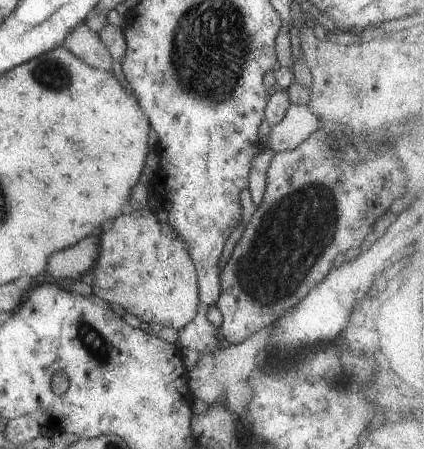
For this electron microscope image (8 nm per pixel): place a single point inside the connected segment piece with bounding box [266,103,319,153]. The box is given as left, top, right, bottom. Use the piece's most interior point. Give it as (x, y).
(298, 122)

